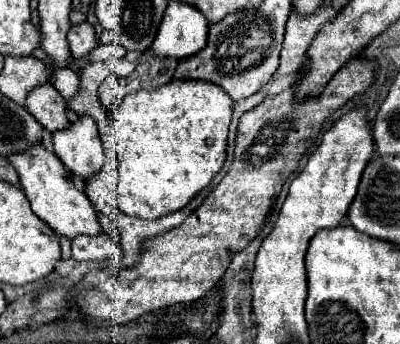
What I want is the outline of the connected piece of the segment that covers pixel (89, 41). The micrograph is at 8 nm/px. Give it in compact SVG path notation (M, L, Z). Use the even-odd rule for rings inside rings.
M81 23L81 25L73 27L67 33L67 41L69 41L71 55L75 59L87 59L93 53L93 49L99 45L97 37L95 37L95 29L91 23Z

